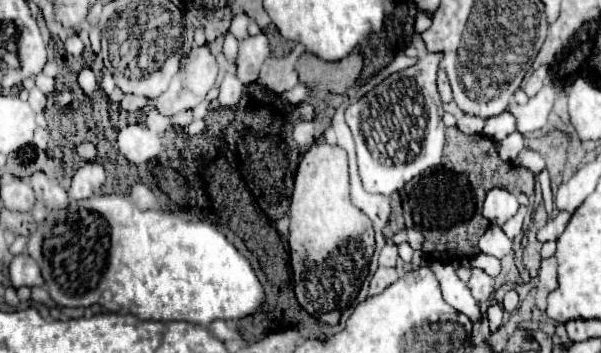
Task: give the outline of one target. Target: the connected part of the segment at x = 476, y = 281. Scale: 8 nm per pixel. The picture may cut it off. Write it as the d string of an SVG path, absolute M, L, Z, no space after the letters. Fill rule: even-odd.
M474 270L470 280L468 280L468 286L472 290L472 296L478 300L478 302L488 302L492 292L494 292L494 280L482 272L482 270Z

